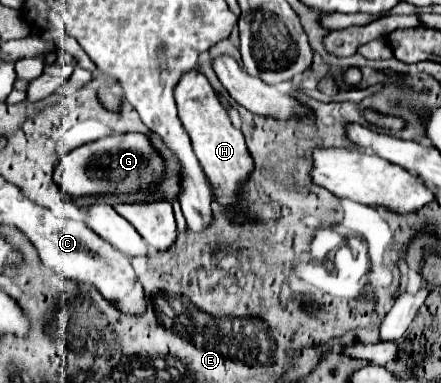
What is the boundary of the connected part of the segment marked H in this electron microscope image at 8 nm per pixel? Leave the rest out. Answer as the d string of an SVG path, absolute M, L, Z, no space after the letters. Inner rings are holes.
M197 69L187 71L175 87L175 101L177 101L177 109L179 109L179 119L191 137L193 151L195 151L195 155L197 155L197 159L199 159L199 163L201 163L201 167L203 167L203 171L215 191L215 197L217 197L225 217L237 225L257 221L253 215L245 215L239 209L243 203L241 201L243 183L253 173L255 161L249 155L243 133L237 127L233 127L227 111L223 109L221 101L217 99L217 93L209 85L207 77L203 73L199 73Z

